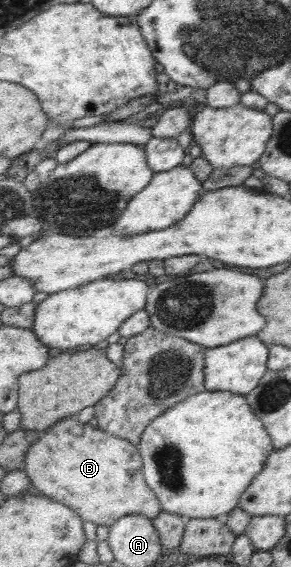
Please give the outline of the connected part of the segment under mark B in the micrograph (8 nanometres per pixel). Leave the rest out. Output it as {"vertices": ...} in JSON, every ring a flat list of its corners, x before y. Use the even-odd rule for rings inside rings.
{"vertices":[[76,416,61,421,45,431,45,436,34,444,27,453,26,471,31,477,32,484,57,502,73,506,81,514,85,521,92,521,97,525,112,527,120,518,129,515,145,515,151,519,157,518,163,513,163,503,157,496,148,479,144,475,143,454,139,446,133,446,131,441,125,438,121,440,115,434,105,432,101,427,95,428,89,423,81,423,75,420]]}

